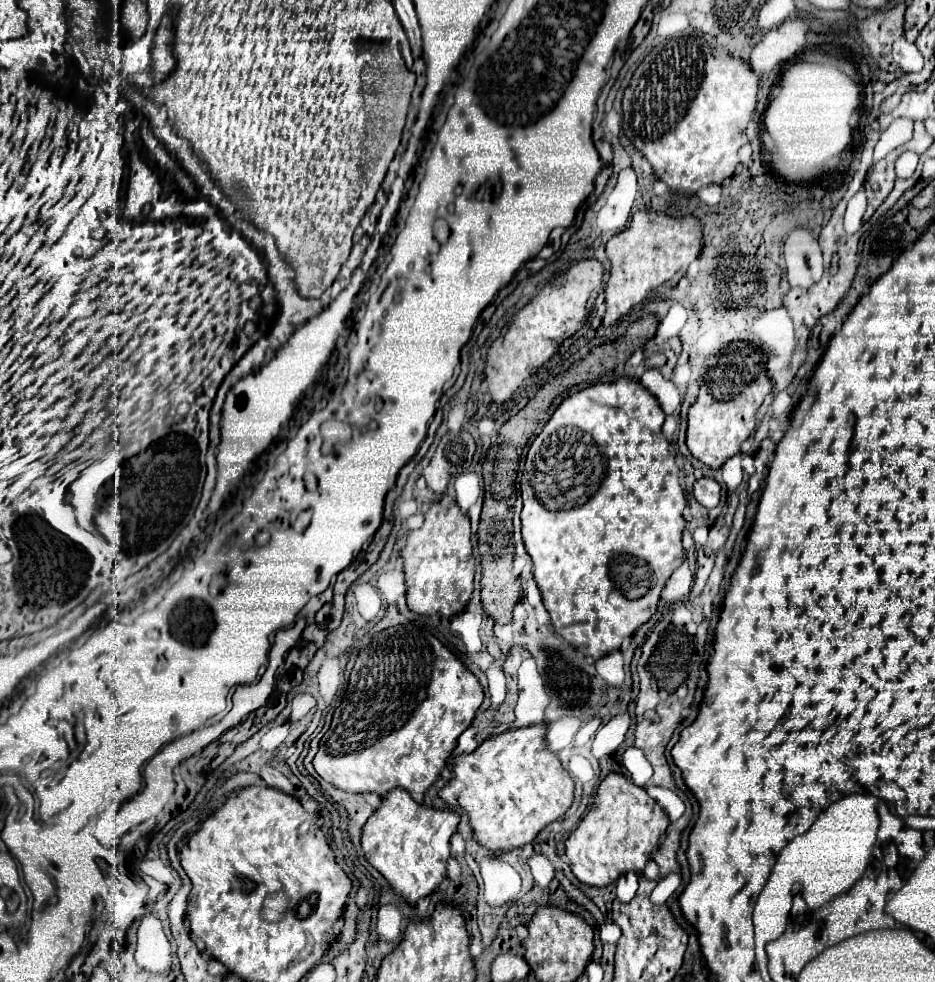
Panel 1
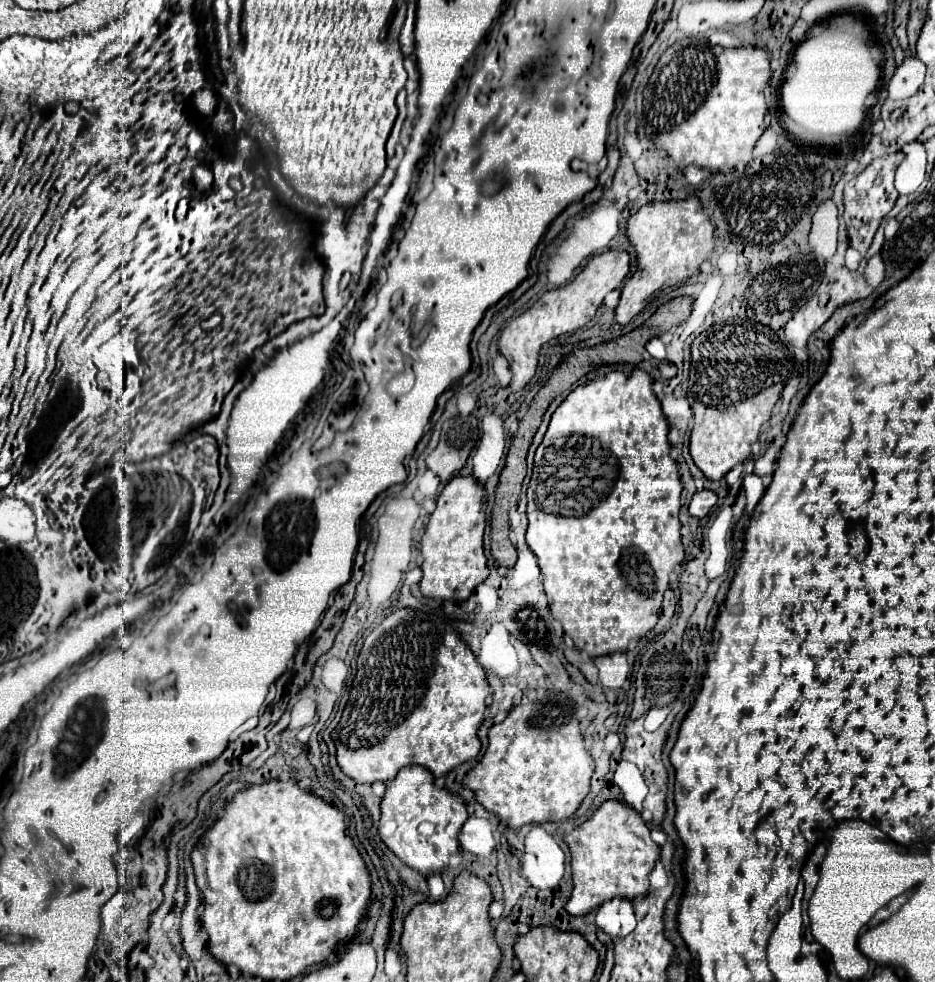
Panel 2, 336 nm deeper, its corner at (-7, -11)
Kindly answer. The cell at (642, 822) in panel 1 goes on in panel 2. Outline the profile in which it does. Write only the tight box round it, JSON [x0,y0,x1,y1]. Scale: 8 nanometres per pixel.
[565,800,661,916]

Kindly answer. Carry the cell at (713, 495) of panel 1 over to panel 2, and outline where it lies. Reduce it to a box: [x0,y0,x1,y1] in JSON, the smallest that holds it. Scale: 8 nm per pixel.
[689,490,719,518]

